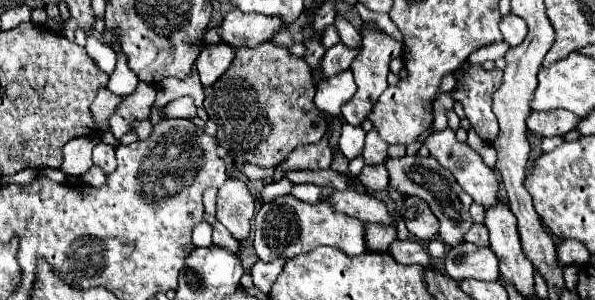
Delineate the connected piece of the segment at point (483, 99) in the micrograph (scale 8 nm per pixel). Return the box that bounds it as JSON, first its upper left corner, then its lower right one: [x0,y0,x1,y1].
[454,64,502,144]

